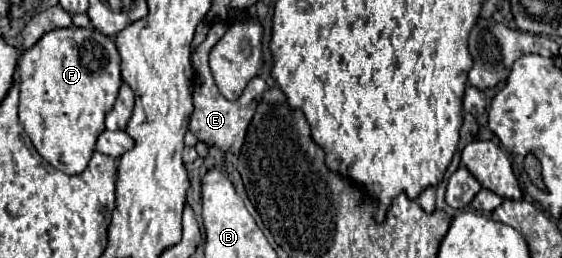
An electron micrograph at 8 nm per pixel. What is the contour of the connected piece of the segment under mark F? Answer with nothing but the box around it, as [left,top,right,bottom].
[18,27,120,175]

